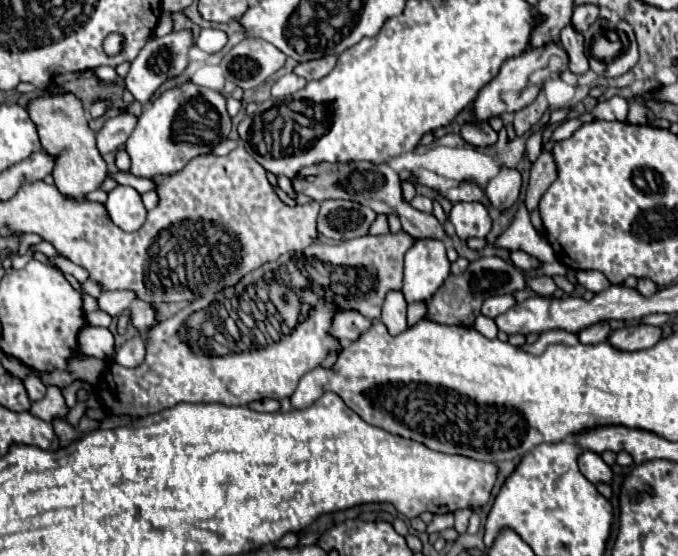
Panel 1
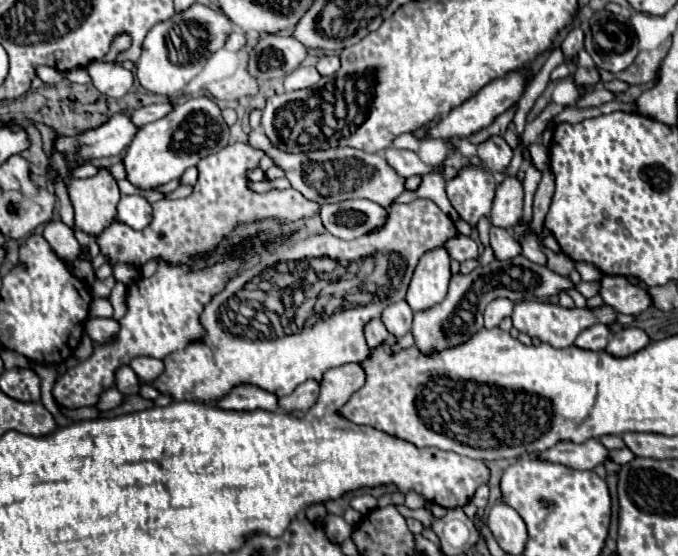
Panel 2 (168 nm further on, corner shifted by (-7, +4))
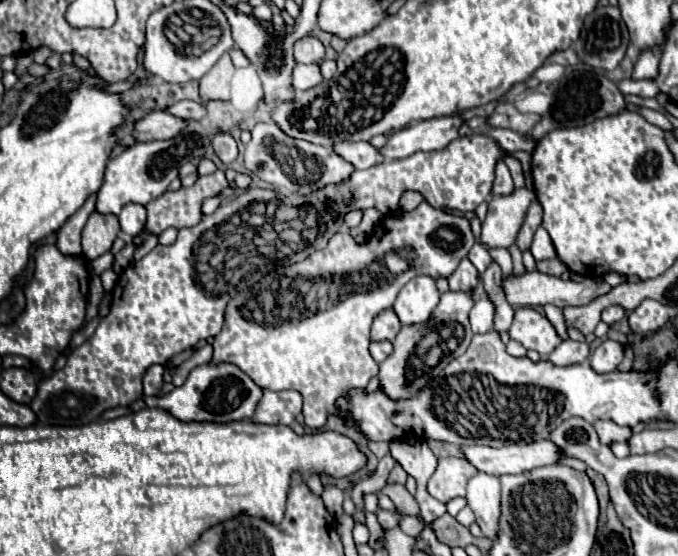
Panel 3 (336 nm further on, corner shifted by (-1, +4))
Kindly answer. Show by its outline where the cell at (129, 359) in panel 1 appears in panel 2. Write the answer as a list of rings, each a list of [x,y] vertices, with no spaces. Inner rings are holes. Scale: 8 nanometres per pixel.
[[[138,356],[138,358],[130,360],[130,368],[136,372],[136,376],[142,380],[142,384],[150,384],[156,376],[160,376],[160,372],[164,370],[164,364],[158,358]]]

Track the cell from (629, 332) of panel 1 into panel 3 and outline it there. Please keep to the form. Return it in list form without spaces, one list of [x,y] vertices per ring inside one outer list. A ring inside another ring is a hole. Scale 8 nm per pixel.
[[[606,340],[590,356],[590,366],[598,374],[608,374],[608,372],[614,372],[620,366],[622,358],[624,358],[622,344],[614,342],[614,340]]]

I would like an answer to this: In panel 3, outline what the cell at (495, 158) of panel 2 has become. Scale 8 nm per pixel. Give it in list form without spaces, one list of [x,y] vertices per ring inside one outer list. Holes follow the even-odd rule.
[[[498,162],[498,168],[496,168],[496,180],[494,180],[492,194],[496,194],[496,196],[506,196],[506,194],[512,194],[512,192],[514,192],[514,184],[512,184],[510,170],[506,168],[504,162]]]

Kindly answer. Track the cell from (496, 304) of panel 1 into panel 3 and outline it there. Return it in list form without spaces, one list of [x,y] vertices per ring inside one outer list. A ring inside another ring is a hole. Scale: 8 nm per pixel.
[[[480,298],[478,302],[474,302],[472,310],[470,310],[470,326],[474,334],[484,334],[488,330],[492,330],[494,324],[494,306],[490,304],[490,300]]]

